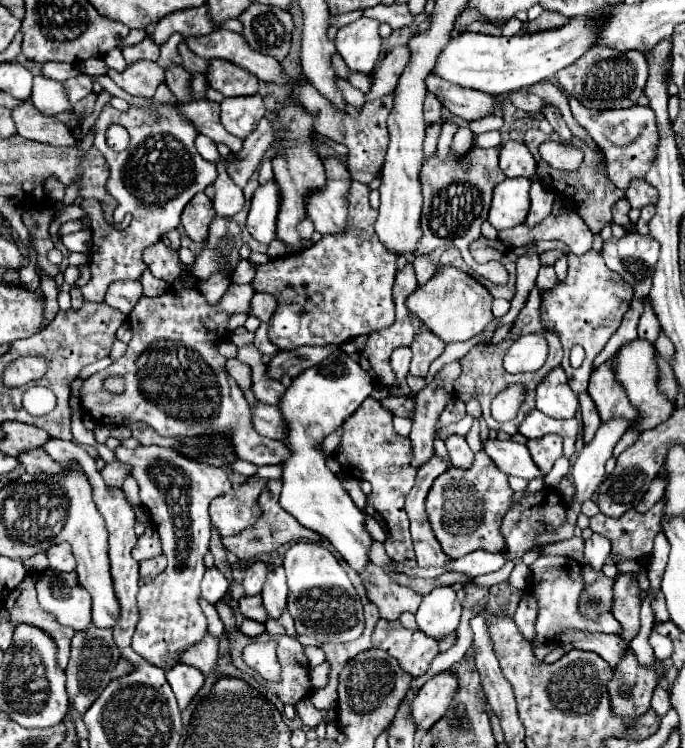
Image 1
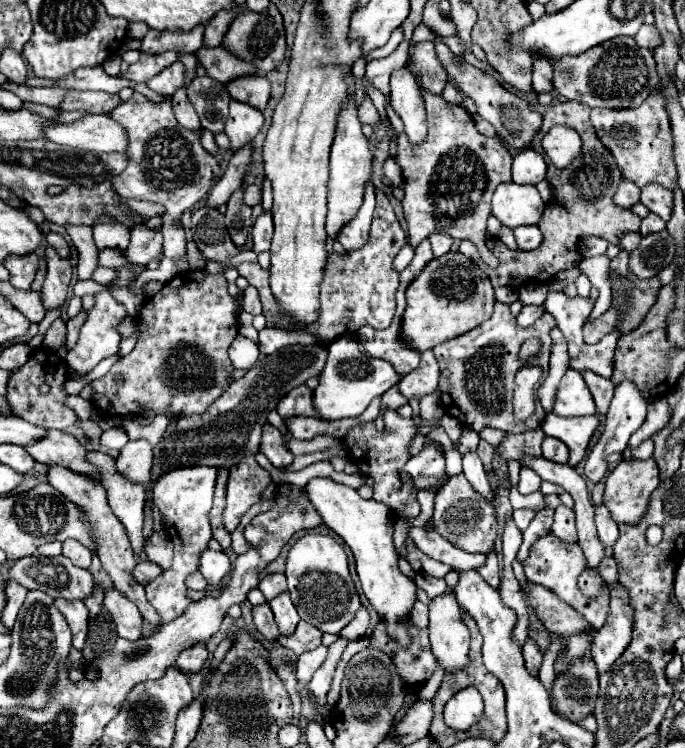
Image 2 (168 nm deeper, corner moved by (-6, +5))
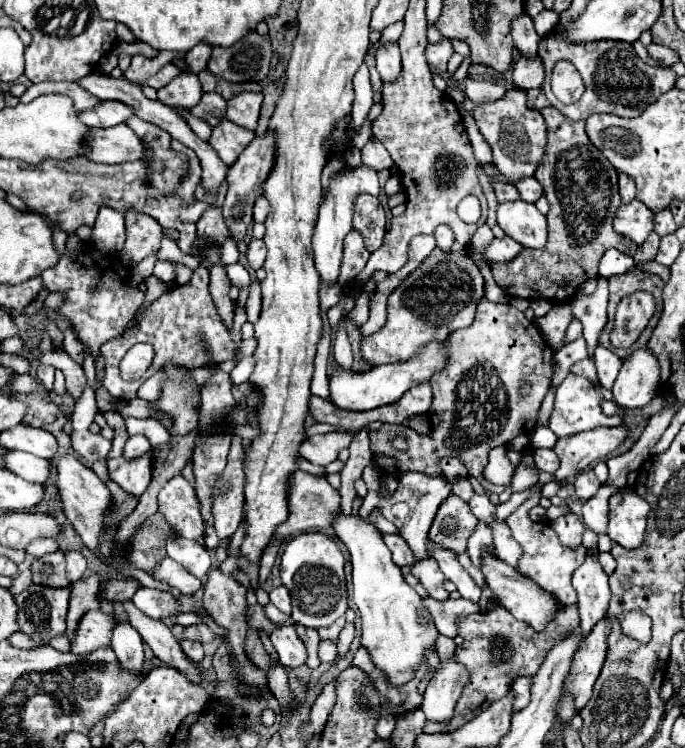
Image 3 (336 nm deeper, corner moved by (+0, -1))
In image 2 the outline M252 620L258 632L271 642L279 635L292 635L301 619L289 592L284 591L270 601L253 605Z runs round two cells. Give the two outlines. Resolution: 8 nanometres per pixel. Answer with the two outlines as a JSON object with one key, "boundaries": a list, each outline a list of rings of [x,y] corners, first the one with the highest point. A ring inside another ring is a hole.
{"boundaries":[[[[280,592],[274,599],[268,601],[268,604],[272,609],[277,628],[279,628],[281,635],[292,635],[292,632],[295,632],[295,628],[301,619],[296,607],[292,603],[289,592]]],[[[268,601],[252,606],[252,620],[258,632],[267,641],[276,641],[276,638],[281,635]]]]}

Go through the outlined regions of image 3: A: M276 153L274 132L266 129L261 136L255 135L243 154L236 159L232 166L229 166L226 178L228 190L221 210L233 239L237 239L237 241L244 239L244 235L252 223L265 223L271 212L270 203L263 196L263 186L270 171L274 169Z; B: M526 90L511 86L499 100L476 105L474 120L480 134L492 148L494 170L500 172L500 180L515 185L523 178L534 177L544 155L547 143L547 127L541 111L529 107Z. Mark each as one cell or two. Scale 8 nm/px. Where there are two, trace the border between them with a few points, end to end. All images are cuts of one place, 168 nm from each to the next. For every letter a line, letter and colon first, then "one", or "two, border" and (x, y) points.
A: two, border (262, 195), (253, 203), (253, 222)
B: one

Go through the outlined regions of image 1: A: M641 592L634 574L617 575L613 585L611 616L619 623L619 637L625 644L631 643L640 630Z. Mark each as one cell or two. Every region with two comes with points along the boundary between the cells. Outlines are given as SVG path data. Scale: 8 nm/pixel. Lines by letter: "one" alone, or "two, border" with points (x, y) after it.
A: one

